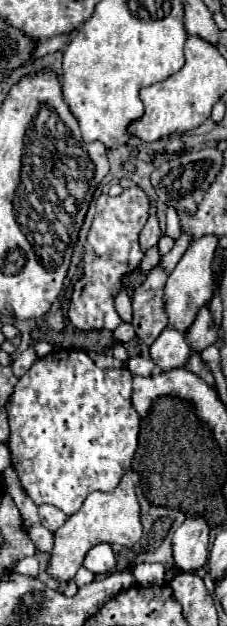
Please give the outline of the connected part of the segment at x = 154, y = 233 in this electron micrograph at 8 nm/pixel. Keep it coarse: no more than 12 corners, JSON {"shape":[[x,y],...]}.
{"shape":[[149,209],[149,221],[139,235],[141,249],[155,247],[161,229],[155,209]]}

